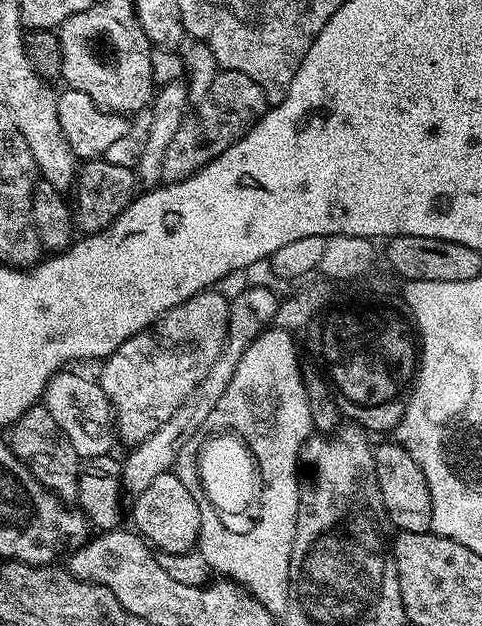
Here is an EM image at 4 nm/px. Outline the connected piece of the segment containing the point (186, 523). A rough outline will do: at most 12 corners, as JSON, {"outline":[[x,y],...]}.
{"outline":[[177,473],[137,494],[133,529],[161,553],[198,545],[202,517]]}

